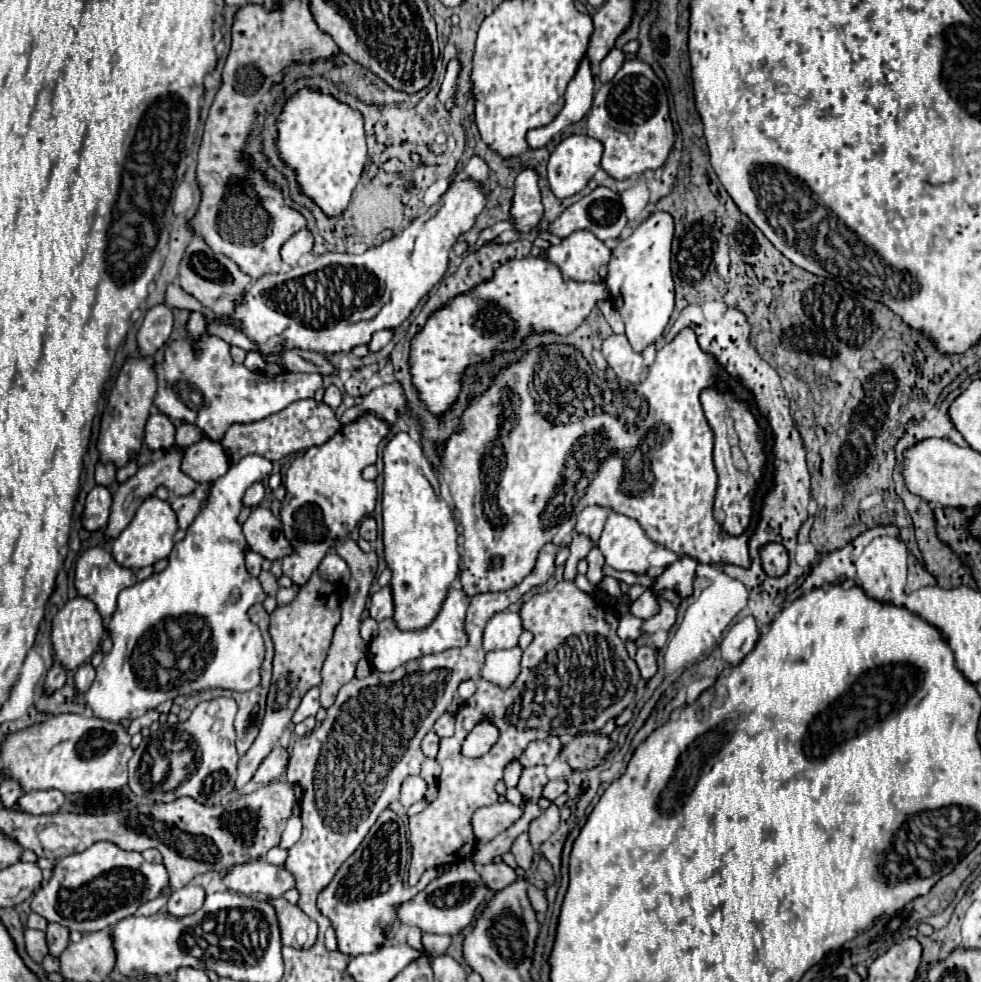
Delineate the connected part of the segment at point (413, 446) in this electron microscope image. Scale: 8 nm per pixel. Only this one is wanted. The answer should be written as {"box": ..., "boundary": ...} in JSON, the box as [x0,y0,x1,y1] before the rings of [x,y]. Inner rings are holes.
{"box":[382,432,458,630],"boundary":[[[398,432],[386,444],[382,452],[384,460],[384,488],[382,488],[382,506],[384,506],[384,556],[388,568],[392,570],[392,594],[394,594],[394,620],[402,630],[426,628],[438,614],[440,604],[444,602],[450,582],[458,576],[458,532],[452,518],[450,506],[438,498],[438,478],[432,470],[428,456],[422,450],[422,444],[416,442],[408,432]]]}

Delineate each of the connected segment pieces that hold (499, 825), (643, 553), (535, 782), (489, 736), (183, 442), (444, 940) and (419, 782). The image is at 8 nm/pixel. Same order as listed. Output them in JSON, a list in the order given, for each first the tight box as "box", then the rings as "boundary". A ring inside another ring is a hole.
[{"box":[472,802,522,844],"boundary":[[[496,802],[486,808],[478,808],[472,818],[478,844],[490,842],[494,836],[510,828],[522,816],[522,808],[510,802]]]},{"box":[598,512,654,574],"boundary":[[[610,512],[598,548],[602,550],[610,568],[646,574],[650,566],[648,554],[654,550],[654,542],[646,536],[638,522],[632,522],[628,516]]]},{"box":[518,765,549,806],"boundary":[[[536,765],[532,767],[524,768],[522,776],[520,776],[520,782],[518,782],[518,790],[524,798],[522,806],[530,800],[539,800],[542,796],[544,786],[548,783],[549,779],[546,775],[546,766]]]},{"box":[462,716,498,758],"boundary":[[[486,716],[464,738],[462,754],[470,756],[470,758],[478,758],[478,756],[486,754],[496,744],[496,740],[498,740],[498,728],[494,726],[494,722],[490,722],[490,716]]]},{"box":[176,424,204,448],"boundary":[[[182,424],[176,428],[176,446],[180,448],[186,448],[186,446],[192,446],[196,442],[200,442],[204,438],[204,434],[194,426],[194,424]]]},{"box":[422,934,452,954],"boundary":[[[424,934],[422,936],[422,942],[424,942],[424,948],[432,954],[444,954],[452,942],[450,936],[446,934]]]},{"box":[400,776,426,808],"boundary":[[[408,776],[406,782],[402,782],[400,802],[404,808],[410,808],[414,802],[422,800],[424,794],[426,794],[426,782],[420,776]]]}]

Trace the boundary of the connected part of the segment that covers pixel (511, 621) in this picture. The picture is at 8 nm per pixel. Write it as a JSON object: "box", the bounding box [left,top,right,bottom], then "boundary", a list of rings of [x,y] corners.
{"box":[484,610,522,650],"boundary":[[[504,610],[494,614],[484,630],[484,650],[506,650],[518,644],[522,634],[522,620],[520,614]]]}

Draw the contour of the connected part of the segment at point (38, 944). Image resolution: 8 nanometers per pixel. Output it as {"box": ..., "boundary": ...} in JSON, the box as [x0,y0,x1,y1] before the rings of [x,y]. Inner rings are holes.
{"box":[26,930,48,962],"boundary":[[[26,930],[26,950],[28,950],[32,960],[42,962],[44,956],[48,954],[46,932],[42,932],[42,930]]]}

